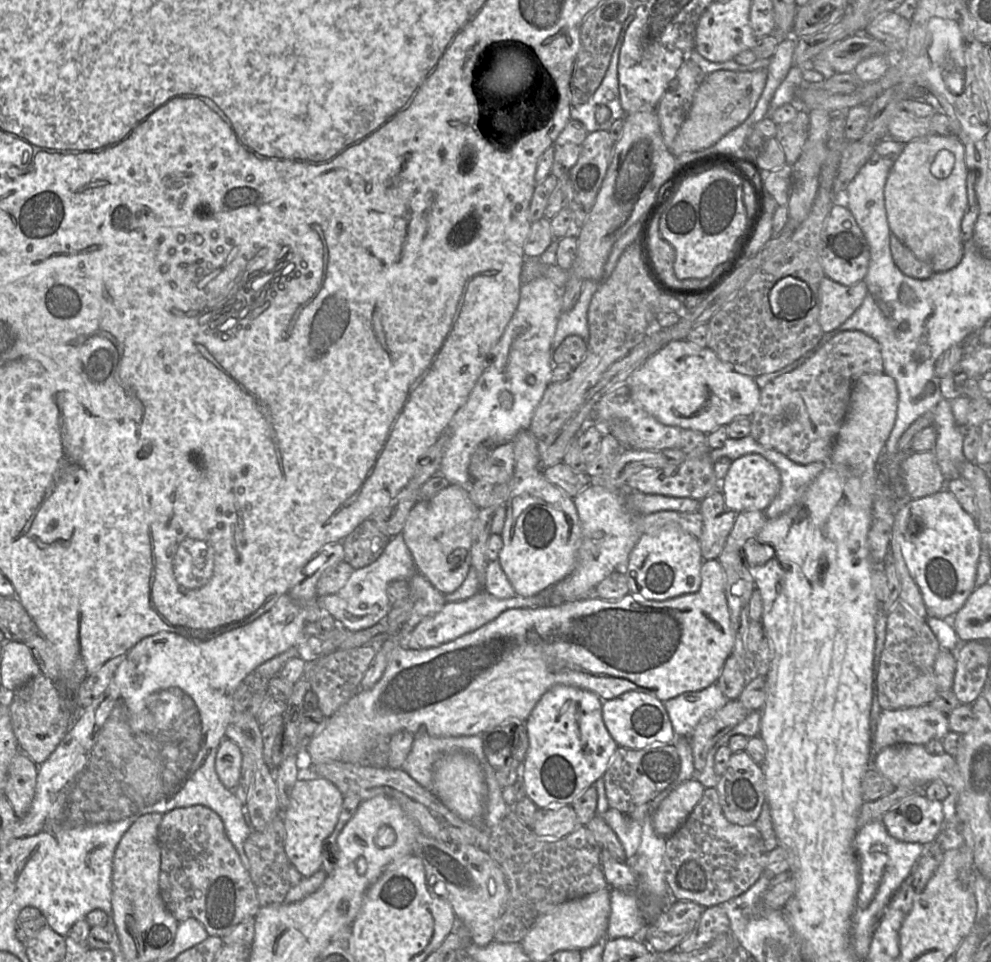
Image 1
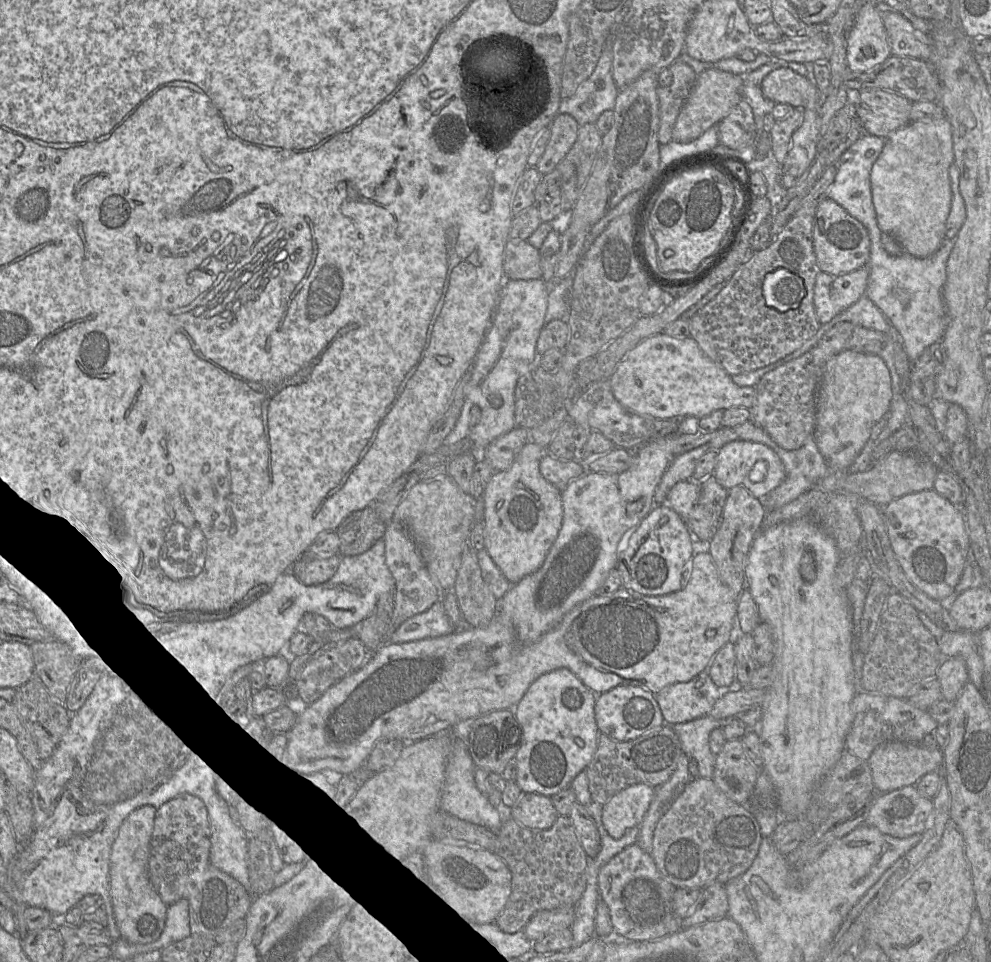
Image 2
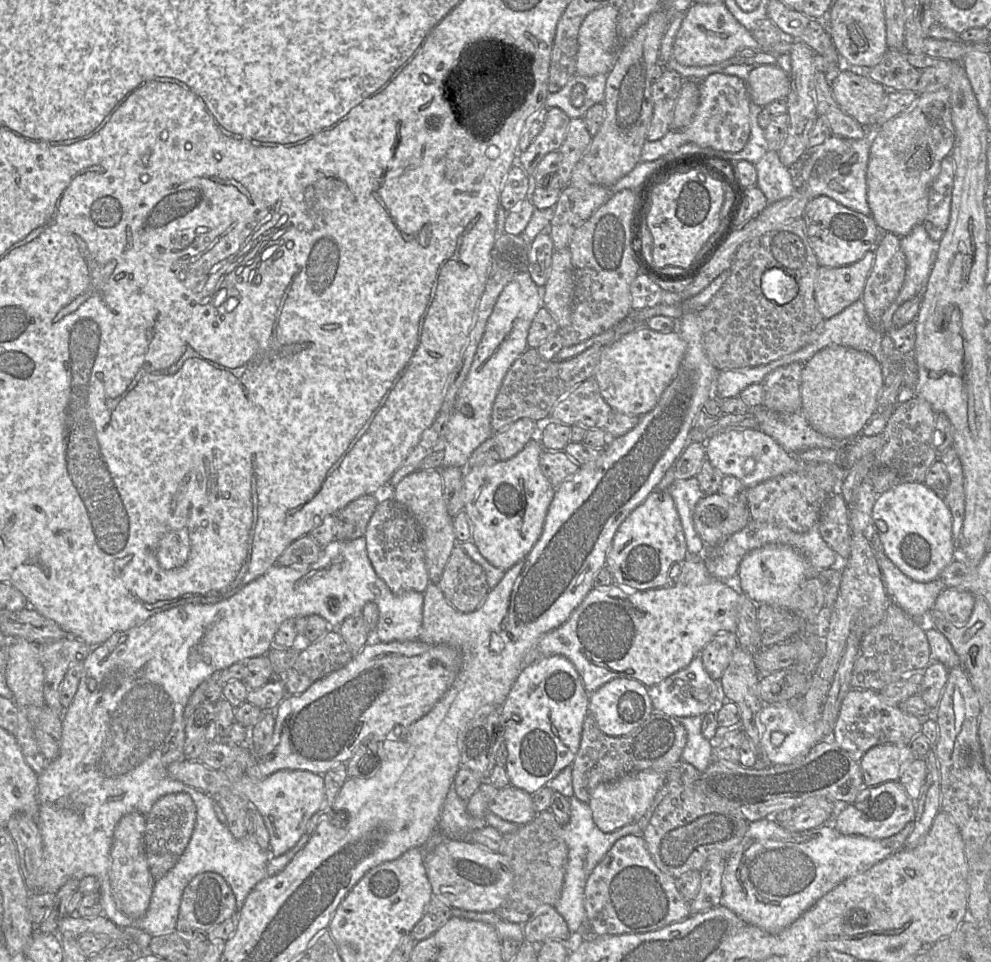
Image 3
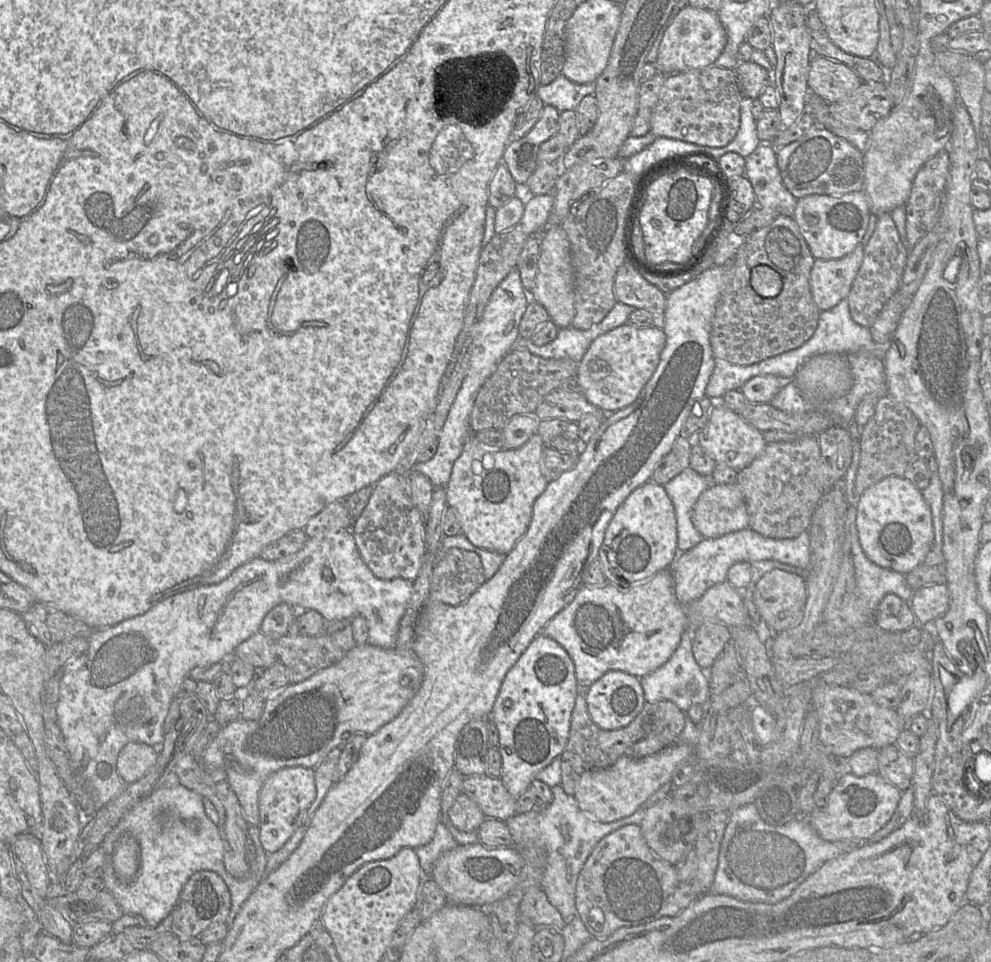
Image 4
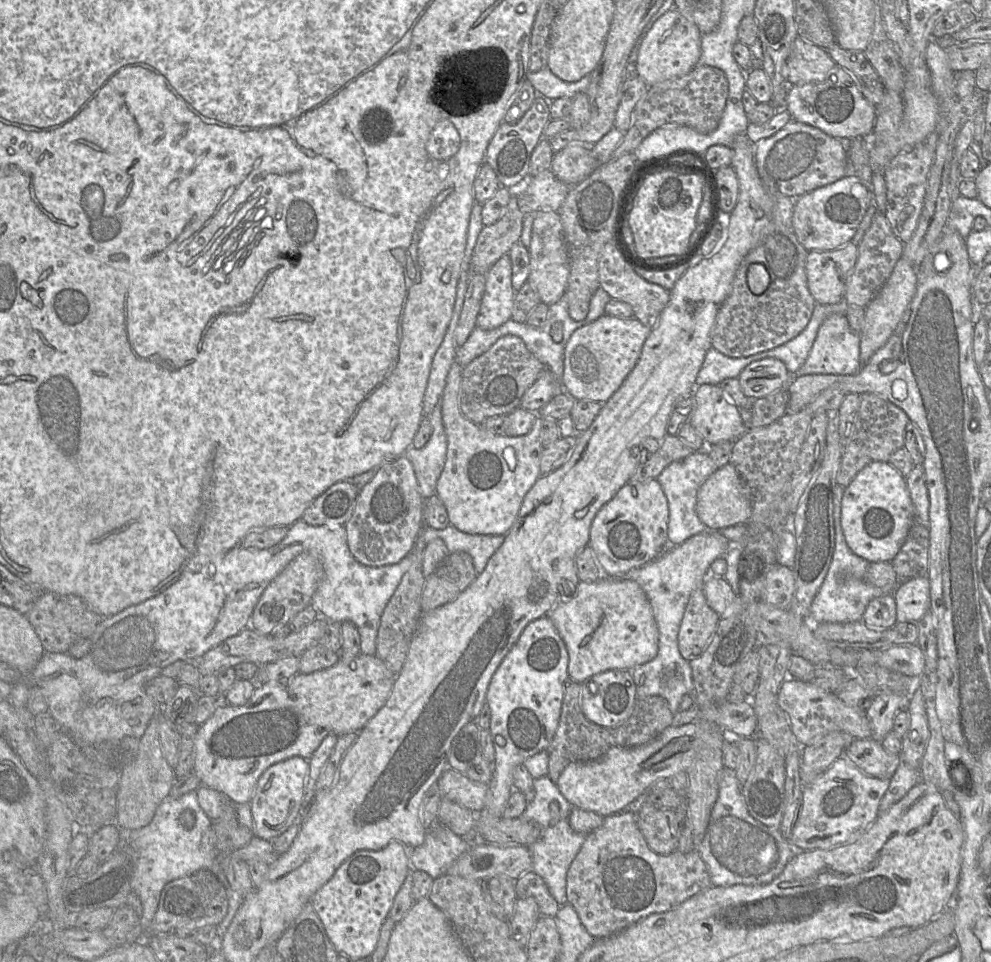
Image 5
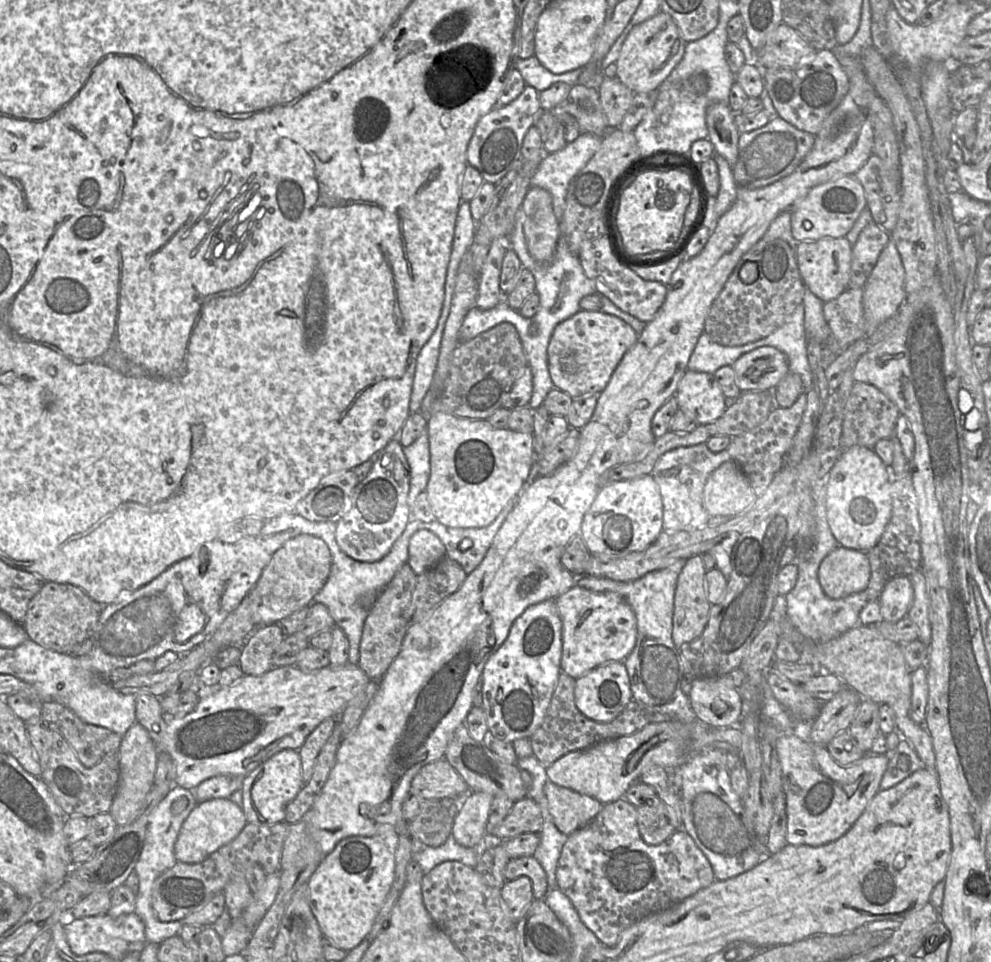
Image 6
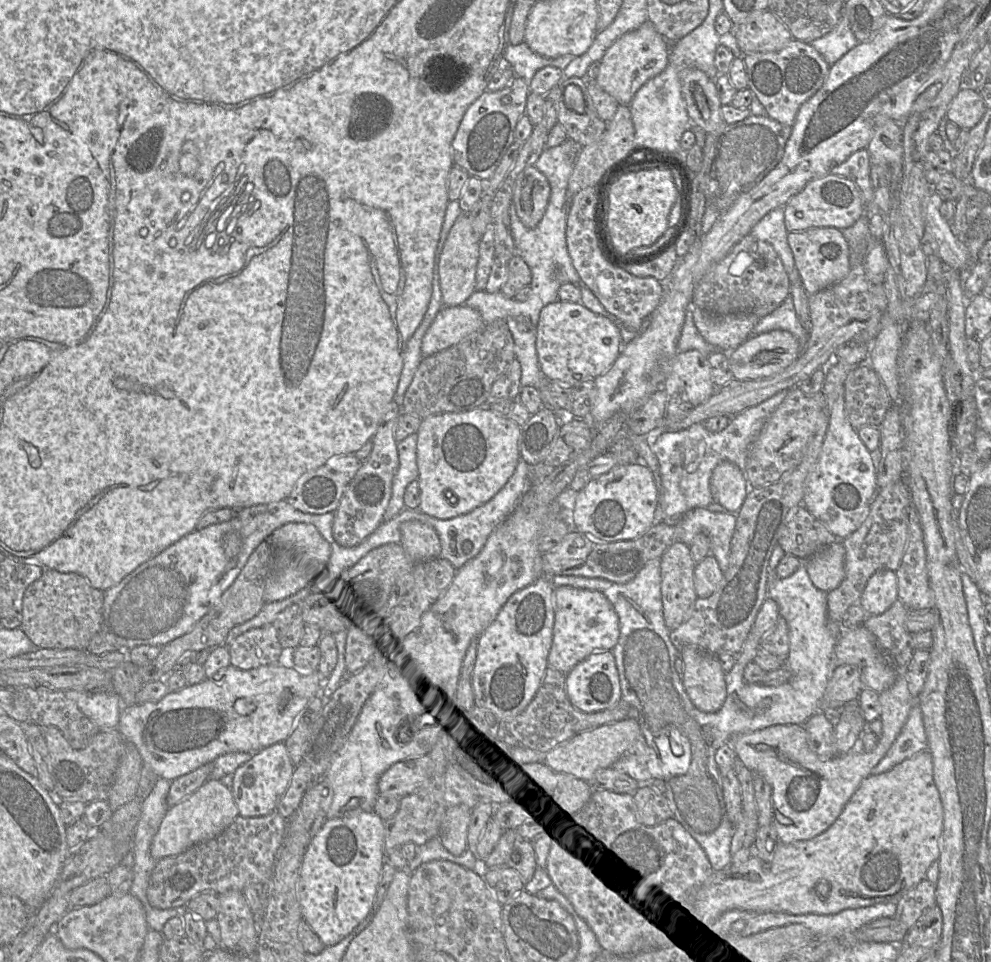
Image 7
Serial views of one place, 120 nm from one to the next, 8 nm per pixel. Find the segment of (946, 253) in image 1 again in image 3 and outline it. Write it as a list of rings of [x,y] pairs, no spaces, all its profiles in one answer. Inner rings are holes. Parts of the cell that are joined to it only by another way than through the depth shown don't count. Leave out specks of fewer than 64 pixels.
[[[943,87],[934,92],[921,93],[918,99],[913,105],[906,111],[890,119],[886,123],[878,127],[877,131],[873,133],[872,144],[869,153],[868,165],[867,165],[867,198],[871,214],[875,220],[876,225],[885,232],[891,232],[899,237],[904,237],[909,234],[912,229],[922,224],[927,211],[929,201],[929,189],[933,181],[936,179],[941,170],[942,160],[951,154],[955,141],[955,128],[952,121],[951,103],[950,103],[950,91],[948,87]]]

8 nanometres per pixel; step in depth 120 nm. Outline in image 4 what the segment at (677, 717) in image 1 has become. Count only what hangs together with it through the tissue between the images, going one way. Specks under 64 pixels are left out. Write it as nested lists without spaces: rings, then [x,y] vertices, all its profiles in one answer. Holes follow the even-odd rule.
[[[686,629],[672,656],[661,667],[639,678],[645,702],[656,703],[668,700],[686,712],[693,705],[706,705],[709,699],[707,672],[697,664],[693,652],[693,630]]]

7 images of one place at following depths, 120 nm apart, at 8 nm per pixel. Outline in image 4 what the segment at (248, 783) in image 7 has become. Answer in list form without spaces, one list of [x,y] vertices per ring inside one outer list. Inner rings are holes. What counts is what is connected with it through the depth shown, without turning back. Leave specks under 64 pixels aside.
[[[306,767],[282,768],[267,777],[259,792],[259,836],[267,853],[278,851],[300,827],[316,799],[315,772]]]

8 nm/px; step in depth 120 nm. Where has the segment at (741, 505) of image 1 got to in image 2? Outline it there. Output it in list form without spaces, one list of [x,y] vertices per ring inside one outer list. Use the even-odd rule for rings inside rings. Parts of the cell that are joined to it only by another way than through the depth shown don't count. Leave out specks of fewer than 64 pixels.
[[[732,441],[716,452],[716,465],[713,471],[718,483],[726,490],[735,486],[743,486],[760,500],[761,504],[767,494],[785,479],[785,469],[779,456],[768,446],[750,441]]]

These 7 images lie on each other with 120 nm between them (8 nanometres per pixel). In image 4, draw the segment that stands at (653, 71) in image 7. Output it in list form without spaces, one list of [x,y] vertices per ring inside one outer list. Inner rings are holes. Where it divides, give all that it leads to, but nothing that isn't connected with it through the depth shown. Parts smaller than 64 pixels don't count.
[[[688,5],[664,28],[654,65],[663,75],[704,69],[715,64],[726,44],[727,34],[718,12]]]

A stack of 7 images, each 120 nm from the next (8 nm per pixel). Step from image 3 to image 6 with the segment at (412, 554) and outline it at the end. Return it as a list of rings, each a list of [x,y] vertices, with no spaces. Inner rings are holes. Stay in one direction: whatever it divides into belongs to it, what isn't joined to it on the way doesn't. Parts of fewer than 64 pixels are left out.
[[[392,439],[371,457],[373,466],[367,476],[355,487],[349,510],[336,523],[337,544],[349,557],[363,562],[381,560],[402,535],[412,519],[408,494],[410,468],[399,440]]]

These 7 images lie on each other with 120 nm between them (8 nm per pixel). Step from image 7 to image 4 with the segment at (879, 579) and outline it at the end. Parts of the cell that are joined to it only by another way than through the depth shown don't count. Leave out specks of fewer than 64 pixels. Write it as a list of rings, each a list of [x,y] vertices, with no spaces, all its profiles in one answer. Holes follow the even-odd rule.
[[[945,584],[926,585],[914,591],[909,601],[917,623],[925,624],[945,614],[949,608],[949,592]]]

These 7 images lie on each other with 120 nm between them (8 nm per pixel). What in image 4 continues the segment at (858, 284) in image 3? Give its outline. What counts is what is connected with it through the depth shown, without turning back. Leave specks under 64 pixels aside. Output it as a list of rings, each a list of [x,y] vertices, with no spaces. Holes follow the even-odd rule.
[[[859,243],[842,258],[815,259],[810,274],[810,288],[820,311],[830,310],[847,299],[863,256],[864,246]]]

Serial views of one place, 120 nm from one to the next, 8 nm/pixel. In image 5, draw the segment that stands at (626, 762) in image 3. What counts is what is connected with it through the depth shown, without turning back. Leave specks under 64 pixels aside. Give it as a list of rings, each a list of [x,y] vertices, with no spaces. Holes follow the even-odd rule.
[[[570,678],[564,684],[564,696],[557,729],[546,749],[548,775],[556,784],[565,767],[572,762],[589,762],[598,759],[612,747],[637,747],[657,737],[672,725],[673,712],[667,701],[659,696],[637,698],[630,717],[615,727],[604,727],[589,721],[580,706],[581,683]]]

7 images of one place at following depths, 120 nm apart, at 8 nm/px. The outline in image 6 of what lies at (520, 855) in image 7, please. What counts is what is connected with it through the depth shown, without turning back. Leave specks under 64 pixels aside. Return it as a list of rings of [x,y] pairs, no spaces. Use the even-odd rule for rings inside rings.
[[[534,856],[509,859],[503,871],[507,881],[525,876],[531,881],[535,899],[543,900],[548,894],[549,887],[544,869]]]

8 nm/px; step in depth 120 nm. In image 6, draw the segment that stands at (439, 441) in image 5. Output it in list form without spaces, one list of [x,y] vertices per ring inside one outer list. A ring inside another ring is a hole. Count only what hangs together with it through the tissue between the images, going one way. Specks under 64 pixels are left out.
[[[427,431],[410,445],[403,447],[404,455],[410,468],[410,489],[408,504],[414,504],[416,497],[425,491],[430,476],[430,451]]]

